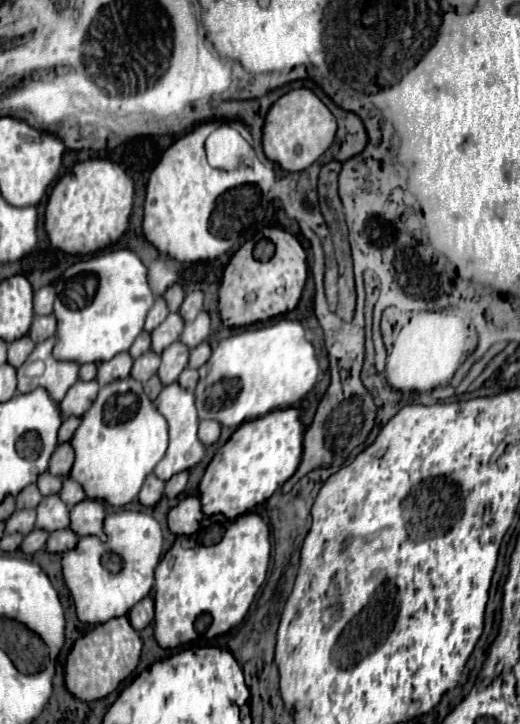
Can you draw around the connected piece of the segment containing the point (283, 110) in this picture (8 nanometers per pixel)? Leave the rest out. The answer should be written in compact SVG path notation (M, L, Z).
M294 89L282 95L268 111L264 125L264 153L284 171L302 171L310 167L334 141L336 119L328 107L310 91Z

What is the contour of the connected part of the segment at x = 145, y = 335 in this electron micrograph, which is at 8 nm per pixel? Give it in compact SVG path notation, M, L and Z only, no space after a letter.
M142 331L142 333L136 337L136 341L132 343L130 355L136 359L136 357L140 357L140 355L146 353L146 351L150 351L150 333L148 333L148 331Z

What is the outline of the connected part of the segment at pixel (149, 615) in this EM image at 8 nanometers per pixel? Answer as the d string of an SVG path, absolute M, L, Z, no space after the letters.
M148 595L140 603L136 603L136 607L132 607L132 611L128 611L128 619L136 631L142 631L148 623L152 623L154 621L154 599L152 599L152 595Z

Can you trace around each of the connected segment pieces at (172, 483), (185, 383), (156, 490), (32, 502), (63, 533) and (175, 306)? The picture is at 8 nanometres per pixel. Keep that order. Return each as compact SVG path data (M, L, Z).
M182 471L182 473L176 473L172 479L166 481L166 495L172 499L176 495L180 495L186 487L186 481L188 481L188 471Z
M186 367L186 369L180 373L180 377L178 377L178 383L180 383L184 389L188 389L188 391L194 391L194 389L196 389L196 383L198 383L198 371L196 371L196 369L190 369L190 367Z
M148 475L148 479L144 481L144 485L138 493L138 501L144 507L154 507L160 501L162 493L164 493L164 481L160 481L156 475Z
M28 485L24 487L24 491L20 491L20 495L16 497L16 509L28 509L28 507L36 507L40 503L42 495L38 491L36 485Z
M60 529L60 531L50 533L46 547L52 553L64 553L64 551L76 547L76 543L78 543L78 535L72 529Z
M180 285L168 287L168 291L164 293L164 299L166 299L170 311L178 311L178 309L180 309L180 303L184 301L184 291L182 291L182 287L180 287Z

